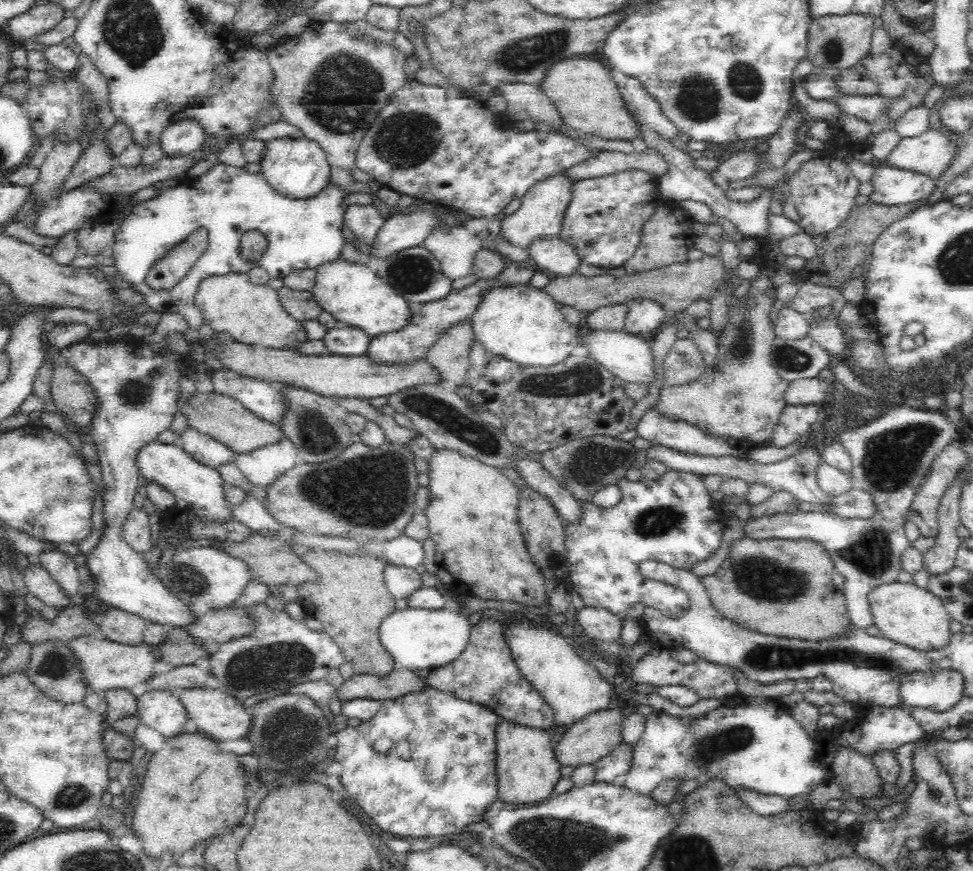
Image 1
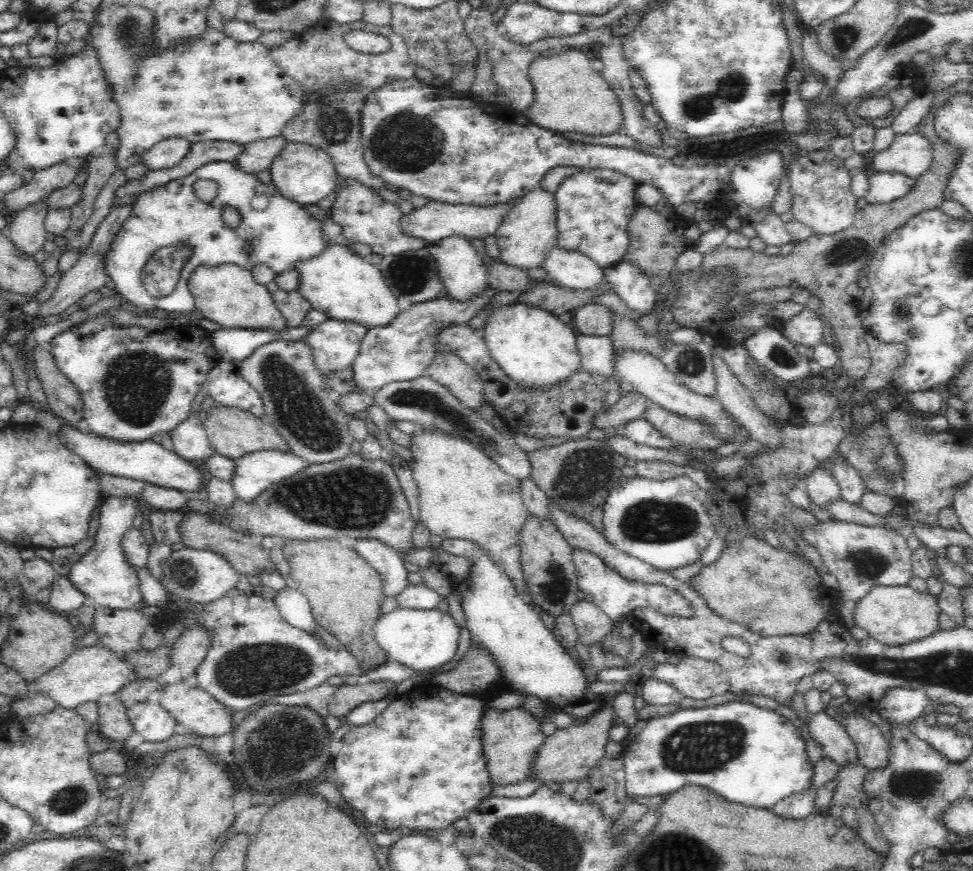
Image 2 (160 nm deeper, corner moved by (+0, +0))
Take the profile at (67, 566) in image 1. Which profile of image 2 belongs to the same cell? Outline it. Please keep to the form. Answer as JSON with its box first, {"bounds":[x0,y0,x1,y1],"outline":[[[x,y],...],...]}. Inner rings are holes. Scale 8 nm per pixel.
{"bounds":[45,575,88,616],"outline":[[[56,575],[52,582],[52,590],[49,602],[45,607],[52,612],[63,616],[78,612],[78,610],[88,601],[84,593],[70,583],[70,579],[65,576]]]}

